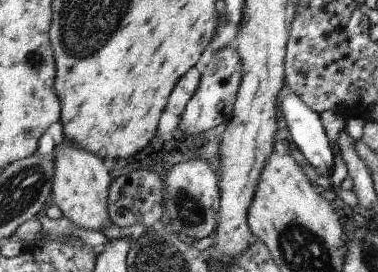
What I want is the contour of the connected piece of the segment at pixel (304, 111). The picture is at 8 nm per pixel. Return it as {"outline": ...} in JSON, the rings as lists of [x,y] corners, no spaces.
{"outline":[[[287,87],[284,97],[281,98],[280,109],[286,119],[292,141],[318,175],[330,178],[334,157],[320,114],[314,113],[312,108],[302,101],[300,95],[292,93]]]}

